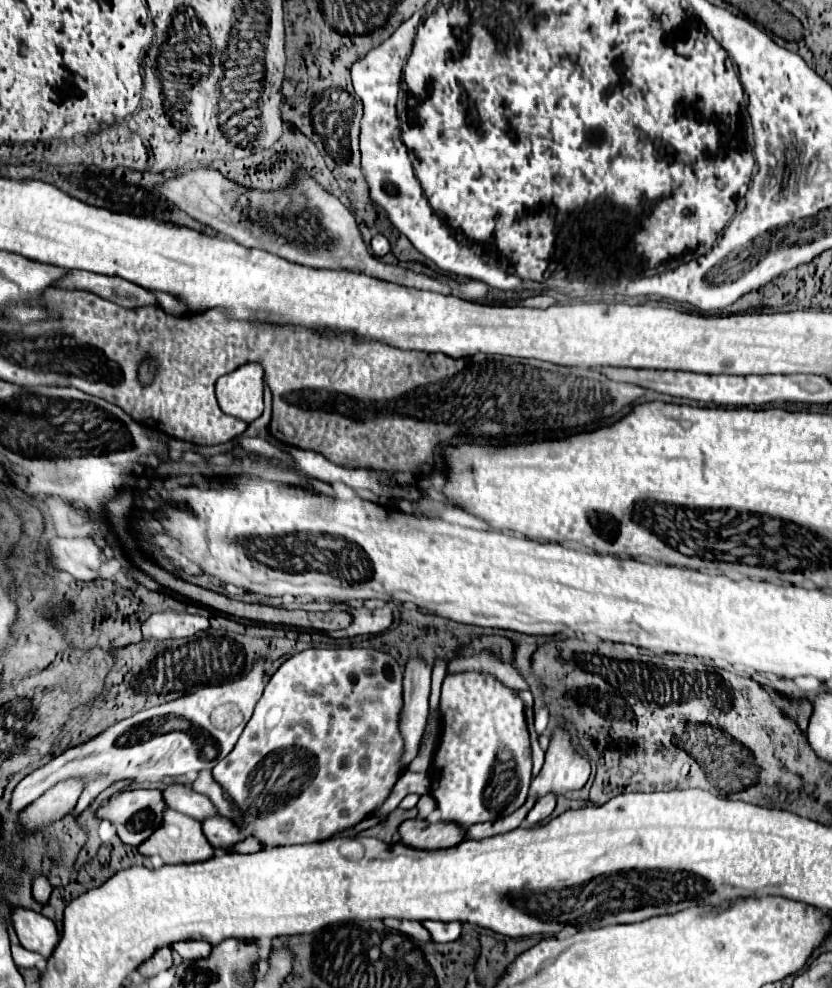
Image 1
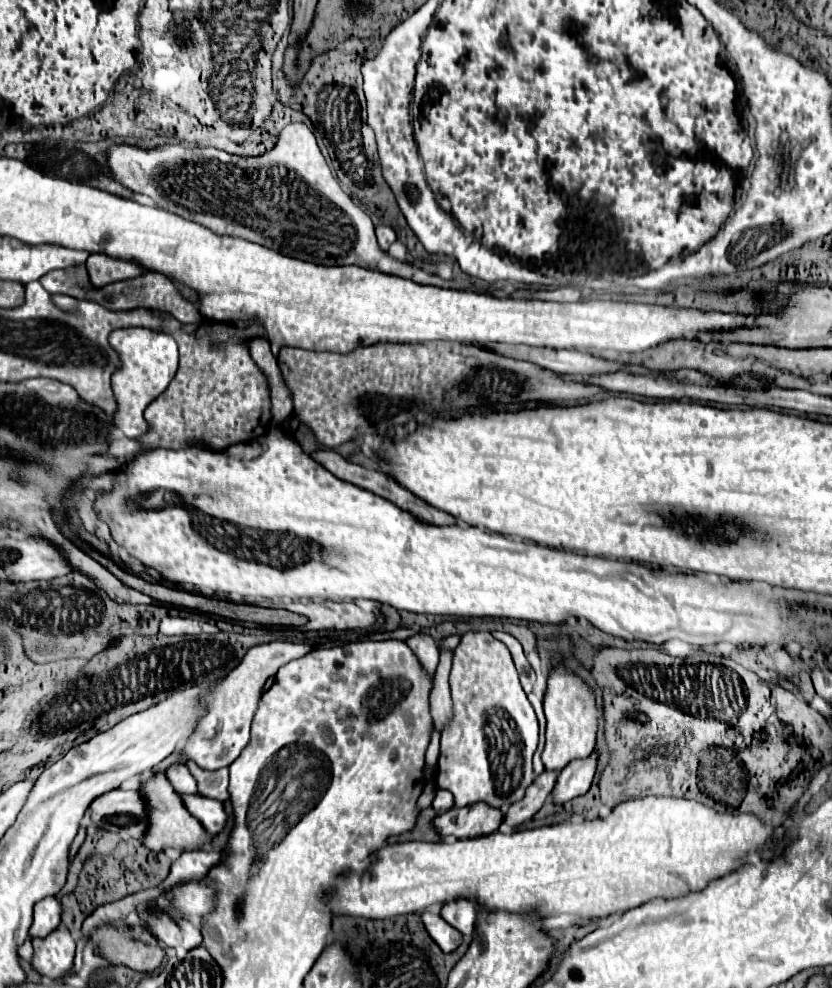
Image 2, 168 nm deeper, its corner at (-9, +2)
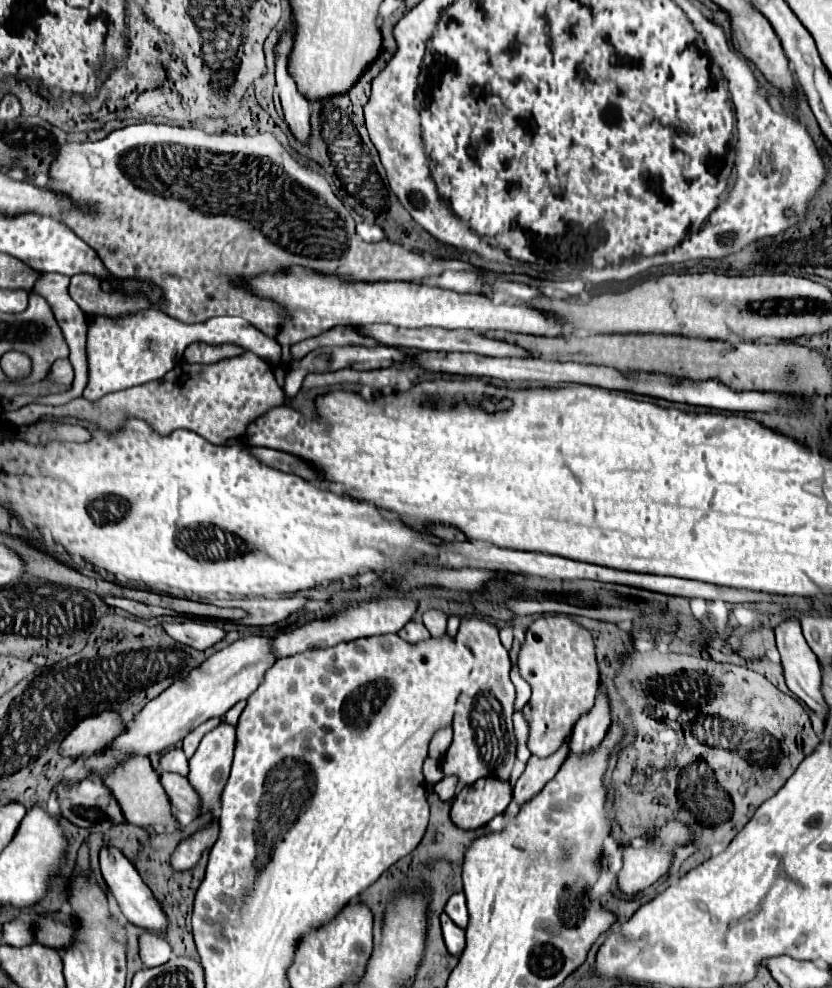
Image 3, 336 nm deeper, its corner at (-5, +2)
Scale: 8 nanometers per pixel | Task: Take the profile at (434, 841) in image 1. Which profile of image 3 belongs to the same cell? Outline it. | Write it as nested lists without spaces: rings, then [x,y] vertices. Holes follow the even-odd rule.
[[[478,779],[478,783],[472,783],[470,787],[464,787],[454,801],[450,809],[450,819],[460,829],[478,829],[488,825],[496,815],[502,815],[512,799],[512,787],[508,783],[500,783],[498,779]]]

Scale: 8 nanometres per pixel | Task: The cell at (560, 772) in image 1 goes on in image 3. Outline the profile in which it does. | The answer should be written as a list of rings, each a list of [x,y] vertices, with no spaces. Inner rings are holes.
[[[542,617],[528,627],[518,667],[532,687],[532,697],[524,707],[524,715],[530,721],[528,749],[544,759],[562,747],[574,723],[594,707],[600,683],[592,637],[568,617]]]

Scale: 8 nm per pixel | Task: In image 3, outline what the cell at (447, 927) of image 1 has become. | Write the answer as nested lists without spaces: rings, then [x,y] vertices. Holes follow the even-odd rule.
[[[454,893],[448,903],[446,903],[446,913],[448,917],[460,927],[464,929],[468,925],[468,909],[466,909],[466,899],[464,893]]]

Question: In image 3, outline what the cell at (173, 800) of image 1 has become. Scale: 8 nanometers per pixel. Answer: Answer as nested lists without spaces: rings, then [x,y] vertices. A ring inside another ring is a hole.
[[[170,749],[160,759],[160,771],[178,773],[182,777],[188,777],[188,759],[184,757],[182,749]]]

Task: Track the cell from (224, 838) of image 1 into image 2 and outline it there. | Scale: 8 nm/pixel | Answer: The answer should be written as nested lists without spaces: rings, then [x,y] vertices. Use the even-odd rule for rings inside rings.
[[[182,795],[182,801],[186,809],[202,823],[202,827],[210,833],[216,835],[224,829],[226,823],[226,813],[220,801],[208,799],[202,795]]]

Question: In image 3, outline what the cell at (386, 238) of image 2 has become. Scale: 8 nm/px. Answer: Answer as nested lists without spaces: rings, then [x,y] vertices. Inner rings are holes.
[[[358,223],[358,225],[356,225],[356,233],[358,233],[364,241],[370,241],[370,243],[376,243],[376,241],[384,241],[384,239],[386,239],[386,233],[384,233],[382,227],[378,227],[378,225]]]

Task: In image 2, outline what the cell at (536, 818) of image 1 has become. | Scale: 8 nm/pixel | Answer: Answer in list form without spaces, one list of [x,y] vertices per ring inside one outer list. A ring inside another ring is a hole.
[[[594,749],[584,759],[570,761],[558,775],[554,803],[564,803],[564,801],[570,801],[578,795],[584,795],[592,785],[596,765],[598,765],[598,749]]]

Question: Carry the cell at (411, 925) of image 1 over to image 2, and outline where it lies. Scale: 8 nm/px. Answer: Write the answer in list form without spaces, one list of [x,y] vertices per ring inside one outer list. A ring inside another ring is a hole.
[[[424,911],[422,921],[426,923],[430,937],[442,947],[442,951],[452,953],[460,947],[462,933],[458,933],[454,927],[450,927],[450,923],[446,923],[438,911]]]

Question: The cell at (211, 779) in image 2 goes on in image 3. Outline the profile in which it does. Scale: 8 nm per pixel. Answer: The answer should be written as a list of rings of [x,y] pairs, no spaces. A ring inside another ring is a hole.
[[[218,717],[208,719],[206,723],[198,725],[194,731],[190,731],[190,733],[186,735],[186,739],[183,740],[182,749],[184,753],[186,753],[186,757],[188,757],[188,759],[194,755],[194,751],[196,751],[196,747],[198,747],[198,743],[200,743],[200,739],[202,739],[208,731],[212,731],[220,721],[222,721],[222,719],[218,719]]]

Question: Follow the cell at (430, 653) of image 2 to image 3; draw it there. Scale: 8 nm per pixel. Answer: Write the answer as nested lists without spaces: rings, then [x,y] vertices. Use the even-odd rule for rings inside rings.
[[[410,621],[410,623],[406,623],[406,625],[398,631],[398,635],[400,635],[404,641],[408,641],[408,643],[420,643],[420,641],[430,639],[428,629],[426,629],[424,623],[420,623],[420,621]]]

